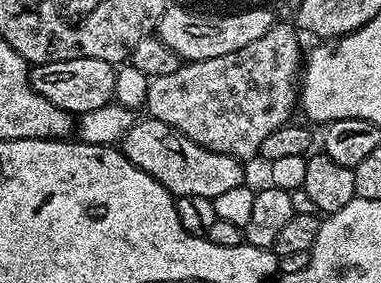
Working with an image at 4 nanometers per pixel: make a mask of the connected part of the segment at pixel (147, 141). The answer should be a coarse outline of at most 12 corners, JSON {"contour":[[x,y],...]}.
{"contour":[[149,115],[122,154],[175,198],[244,183],[243,162]]}

